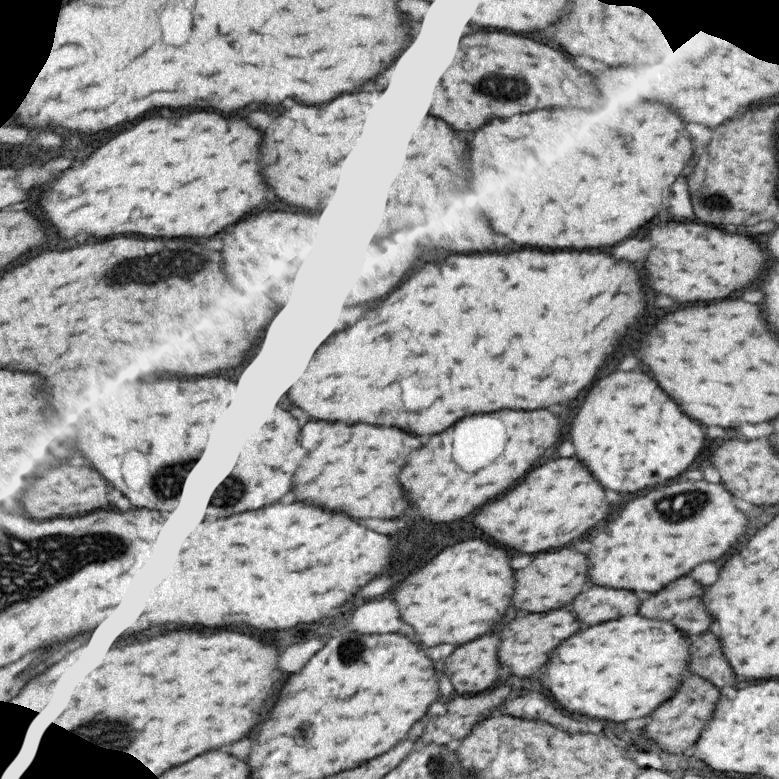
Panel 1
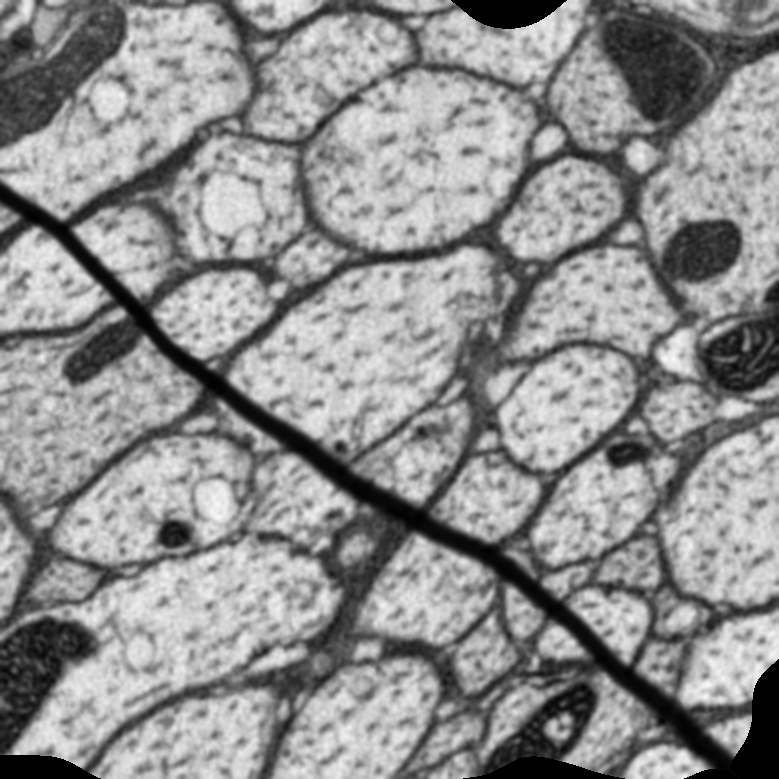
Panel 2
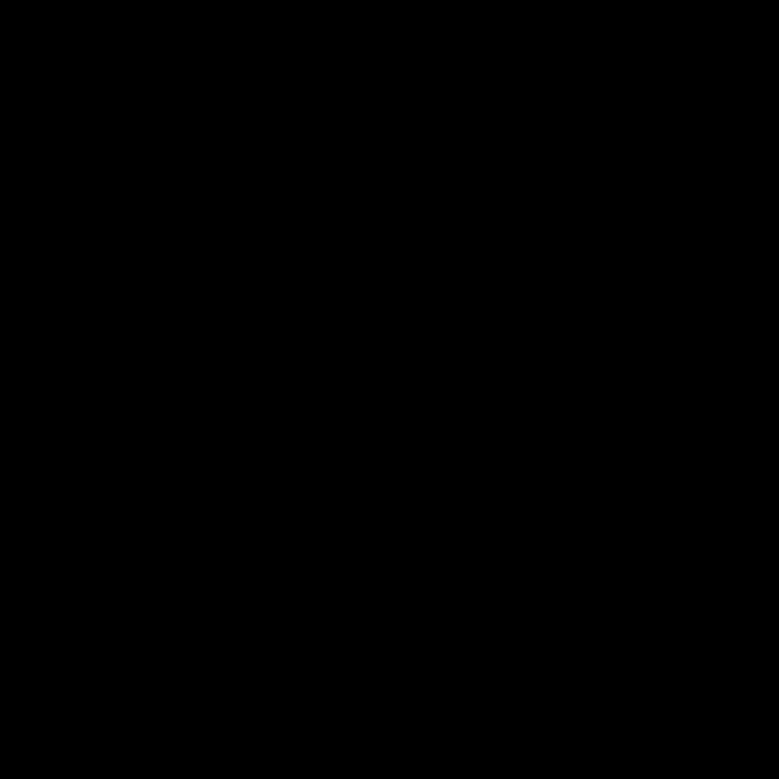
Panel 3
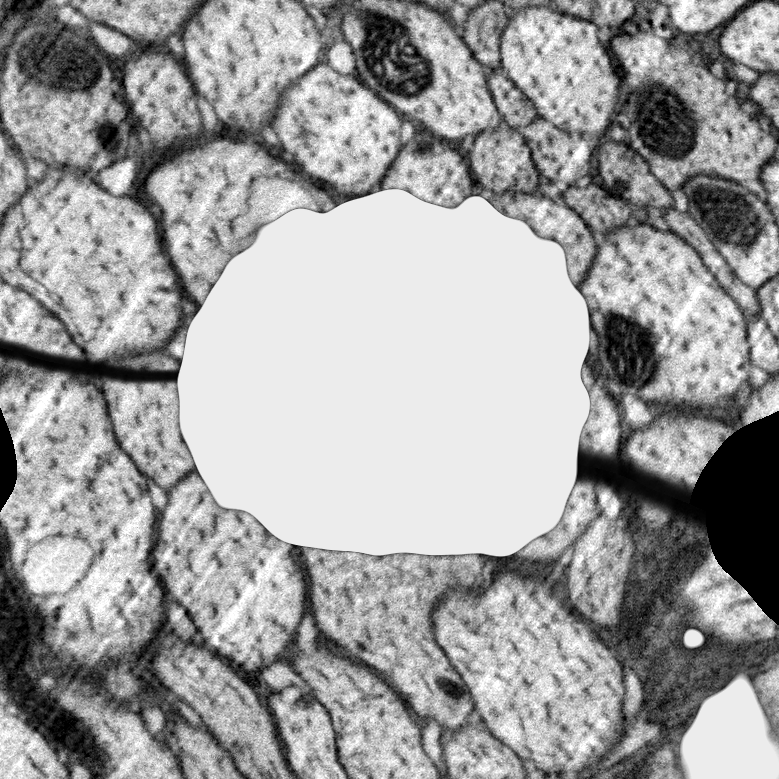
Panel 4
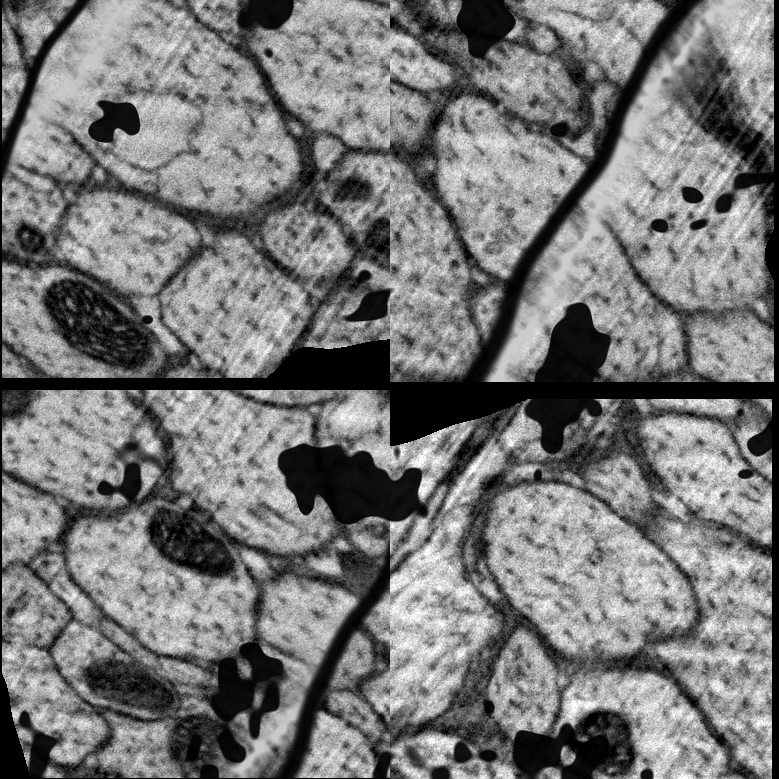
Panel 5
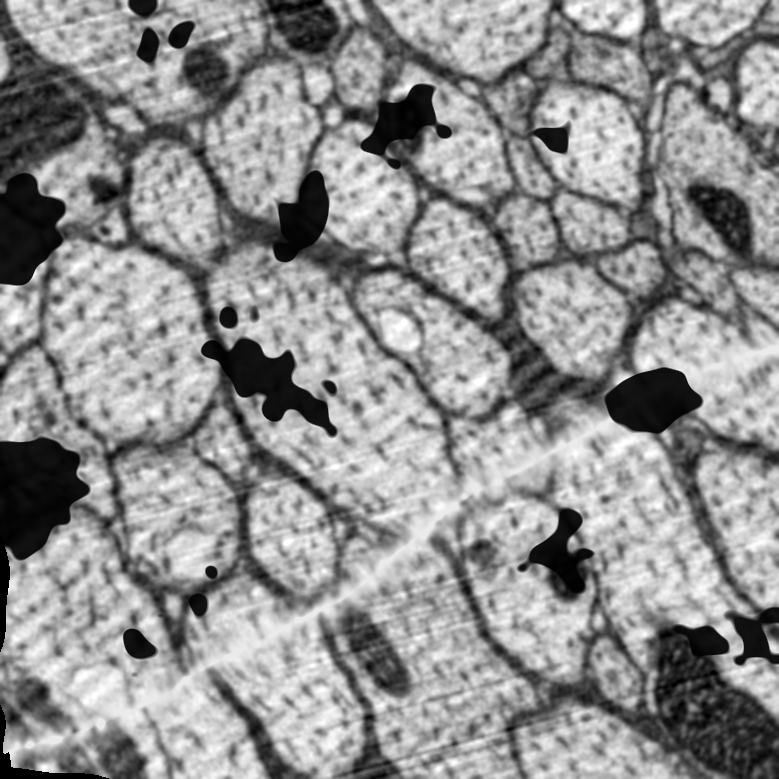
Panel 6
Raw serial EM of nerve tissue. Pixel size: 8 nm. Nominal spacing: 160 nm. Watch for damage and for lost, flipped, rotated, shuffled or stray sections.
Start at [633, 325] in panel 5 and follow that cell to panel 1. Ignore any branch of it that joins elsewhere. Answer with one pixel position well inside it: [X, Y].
[409, 168]

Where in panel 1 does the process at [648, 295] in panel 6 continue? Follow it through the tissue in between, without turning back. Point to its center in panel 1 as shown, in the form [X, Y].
[472, 667]

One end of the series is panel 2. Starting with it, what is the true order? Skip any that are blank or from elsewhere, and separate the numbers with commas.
2, 6, 1, 4, 5

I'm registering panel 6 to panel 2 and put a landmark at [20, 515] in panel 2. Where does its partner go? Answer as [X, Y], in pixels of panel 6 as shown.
[558, 748]

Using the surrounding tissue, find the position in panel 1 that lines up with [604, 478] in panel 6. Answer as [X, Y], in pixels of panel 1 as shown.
[256, 557]

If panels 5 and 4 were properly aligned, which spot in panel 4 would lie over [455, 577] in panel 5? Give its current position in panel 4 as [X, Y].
[641, 664]

